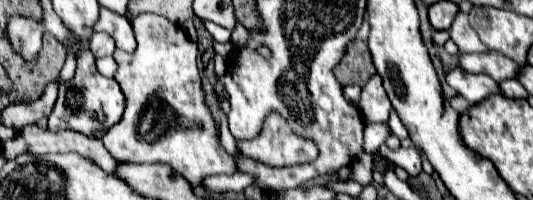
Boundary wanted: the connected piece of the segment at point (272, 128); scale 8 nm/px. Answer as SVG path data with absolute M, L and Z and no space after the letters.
M270 116L264 132L256 140L238 142L238 150L266 166L294 166L316 158L316 146L296 136L280 116Z

